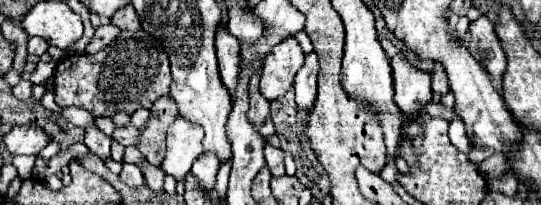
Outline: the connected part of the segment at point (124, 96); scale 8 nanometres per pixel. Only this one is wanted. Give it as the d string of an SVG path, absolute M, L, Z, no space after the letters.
M122 32L96 54L66 54L54 70L54 98L60 108L78 106L94 118L112 118L118 112L132 116L140 108L152 108L154 100L170 92L170 64L164 48L148 32Z

